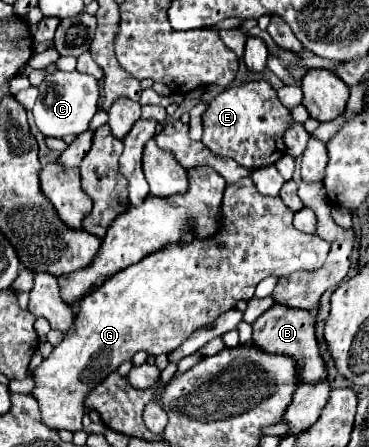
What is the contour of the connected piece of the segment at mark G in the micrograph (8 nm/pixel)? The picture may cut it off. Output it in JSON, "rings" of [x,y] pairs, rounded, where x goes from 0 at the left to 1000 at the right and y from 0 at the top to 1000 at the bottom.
{"rings":[[[659,398],[642,412],[610,421],[599,447],[599,501],[566,532],[523,532],[518,541],[453,546],[436,559],[398,568],[371,591],[317,609],[279,640],[241,653],[220,676],[203,711],[203,738],[144,779],[133,801],[95,823],[95,864],[79,877],[111,917],[111,944],[138,962],[225,962],[220,935],[230,926],[225,890],[301,832],[322,823],[344,801],[393,783],[404,792],[458,792],[491,774],[534,734],[566,729],[615,694],[631,694],[648,671],[680,671],[691,640],[724,617],[778,617],[799,604],[854,609],[881,591],[892,546],[854,523],[827,523],[794,510],[794,474],[762,443],[713,438],[696,430],[680,398]]]}

